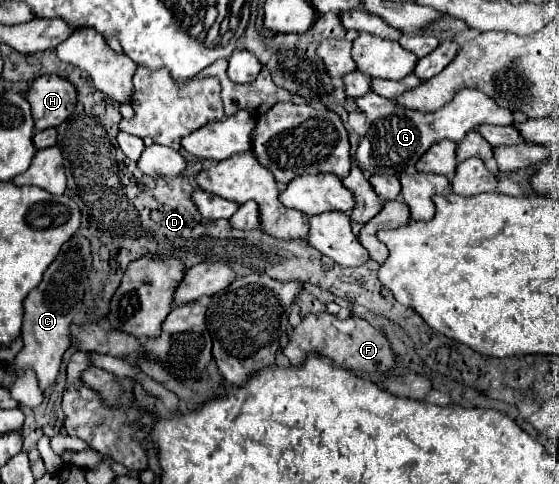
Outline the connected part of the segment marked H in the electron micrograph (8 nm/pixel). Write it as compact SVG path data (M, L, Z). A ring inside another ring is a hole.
M41 75L31 81L25 99L31 105L35 131L43 131L61 125L73 113L77 91L69 81L57 75Z

